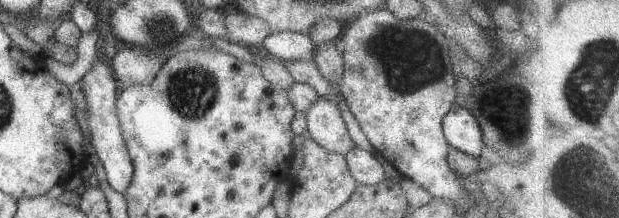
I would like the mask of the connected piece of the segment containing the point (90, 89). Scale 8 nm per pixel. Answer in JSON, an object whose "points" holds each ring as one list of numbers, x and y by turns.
{"points":[[97,58,92,65,91,70,81,78,81,84,83,84,81,89,85,92,85,102,89,111,85,114,91,133,90,144,102,164,110,188,119,192,119,194,123,194,132,177,132,162,129,158,116,115,116,100,120,86,107,64,99,62,99,58]]}

